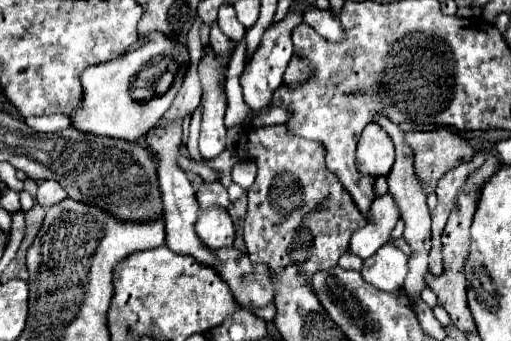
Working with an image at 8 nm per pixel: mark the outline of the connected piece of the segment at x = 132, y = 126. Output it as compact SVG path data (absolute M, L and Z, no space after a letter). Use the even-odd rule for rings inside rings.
M158 32L148 34L148 36L140 38L136 46L132 46L124 54L120 54L120 58L116 58L112 62L102 62L100 66L90 66L88 70L84 70L80 74L82 88L84 88L84 104L82 104L82 110L78 110L78 112L74 112L74 116L70 116L72 126L86 134L100 134L100 136L122 138L122 140L130 140L130 142L138 140L170 108L170 104L174 102L174 98L186 78L188 68L190 68L190 58L188 58L188 48L184 42L176 42L174 38L168 38ZM166 64L172 64L172 70L174 70L172 72L174 82L170 84L170 88L166 92L158 94L158 98L134 100L132 82L136 80L138 72L142 68L156 66L156 74L164 74Z

